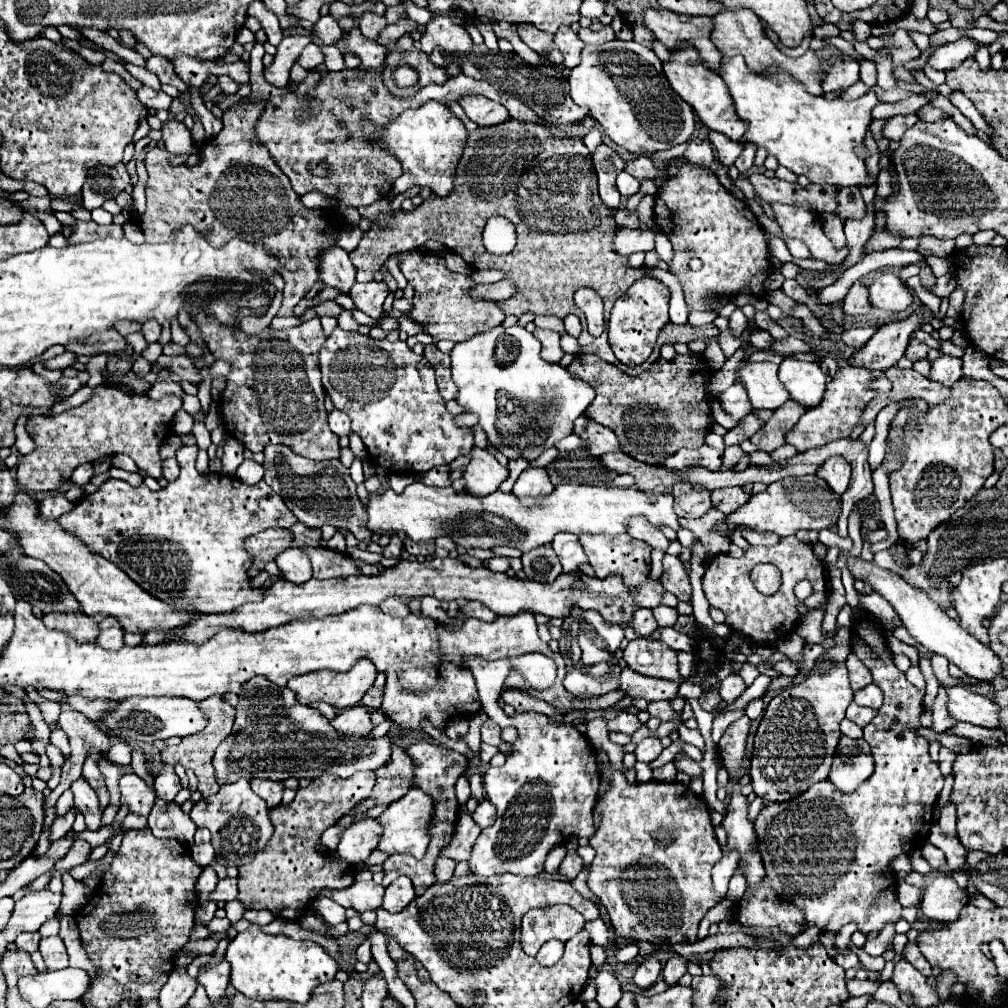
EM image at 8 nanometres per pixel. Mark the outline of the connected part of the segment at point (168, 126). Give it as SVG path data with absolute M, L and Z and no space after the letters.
M169 119L163 123L163 141L165 141L165 149L173 155L189 155L193 153L193 141L191 141L191 133L185 127L185 123L179 123L175 119Z

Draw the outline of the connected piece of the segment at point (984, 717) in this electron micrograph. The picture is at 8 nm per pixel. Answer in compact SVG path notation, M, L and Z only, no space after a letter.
M949 687L949 713L957 721L965 721L977 727L999 729L999 705L991 699L977 695L965 687Z

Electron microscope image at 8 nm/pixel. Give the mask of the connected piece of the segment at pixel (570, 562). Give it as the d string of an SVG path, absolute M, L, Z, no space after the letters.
M557 533L553 539L553 549L561 559L563 571L577 571L579 565L587 563L587 557L583 553L583 547L577 539L577 535L571 533Z

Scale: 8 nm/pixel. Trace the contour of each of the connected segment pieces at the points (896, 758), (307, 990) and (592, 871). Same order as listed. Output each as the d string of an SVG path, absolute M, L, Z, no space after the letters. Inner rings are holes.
M861 611L861 615L851 623L851 651L869 667L875 685L879 685L885 693L885 703L877 711L877 717L863 729L865 741L871 743L871 751L875 753L873 775L853 793L843 793L827 781L815 783L791 803L771 803L763 807L755 821L759 853L763 857L767 879L771 879L771 887L775 887L779 897L787 901L795 895L795 905L803 911L807 927L819 927L821 931L839 931L843 925L853 921L859 925L859 931L871 933L881 931L887 923L897 923L903 907L895 897L897 879L891 871L891 859L899 853L915 851L919 843L925 843L931 827L931 811L943 789L939 765L929 757L929 741L915 733L915 727L921 727L919 717L923 713L925 691L905 679L905 673L901 673L893 663L891 649L885 645L885 629L881 629L875 617L867 611ZM803 869L829 869L829 873L803 875Z
M251 925L247 931L239 933L227 947L225 959L231 963L231 985L243 993L245 997L259 999L259 1001L293 1001L293 1003L307 1003L313 995L313 989L321 983L335 979L339 965L333 961L325 949L313 941L295 941L285 935L265 935L259 925Z
M605 751L597 753L597 763L601 775L611 779L611 789L599 801L603 815L601 827L589 837L589 845L597 853L587 875L589 889L607 909L617 937L657 943L693 943L699 921L721 901L711 883L711 869L721 859L721 847L711 825L707 803L683 783L649 781L629 785L625 775L613 769Z

